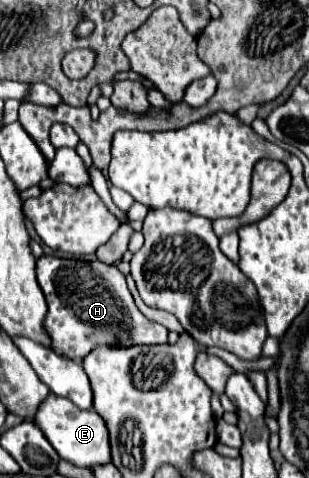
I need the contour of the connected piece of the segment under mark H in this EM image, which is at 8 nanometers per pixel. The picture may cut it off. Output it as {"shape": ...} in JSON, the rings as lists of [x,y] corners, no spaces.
{"shape":[[[41,256],[37,280],[49,308],[45,332],[51,338],[51,348],[63,358],[83,360],[97,346],[149,346],[167,342],[167,328],[147,320],[139,312],[125,284],[125,276],[111,264]]]}

